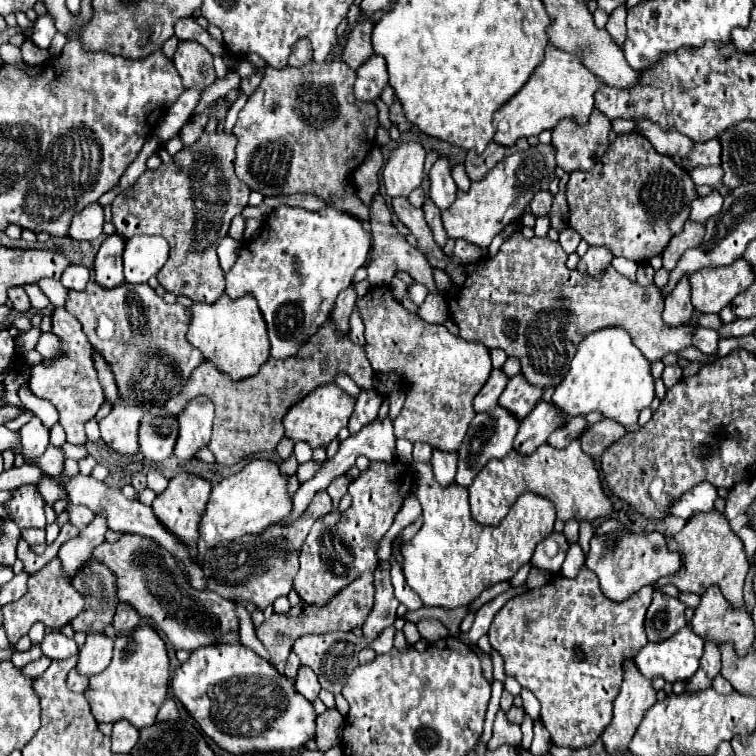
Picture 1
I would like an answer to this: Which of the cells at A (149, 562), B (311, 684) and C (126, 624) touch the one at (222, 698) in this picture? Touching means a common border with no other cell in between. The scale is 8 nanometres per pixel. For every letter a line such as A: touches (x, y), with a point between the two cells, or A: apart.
A: touches (204, 647)
B: touches (300, 692)
C: apart

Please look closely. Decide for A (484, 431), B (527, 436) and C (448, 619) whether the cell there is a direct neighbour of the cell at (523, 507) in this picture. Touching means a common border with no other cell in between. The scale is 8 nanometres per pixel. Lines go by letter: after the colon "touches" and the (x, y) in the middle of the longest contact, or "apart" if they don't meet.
A: touches (461, 485)
B: apart
C: touches (446, 607)

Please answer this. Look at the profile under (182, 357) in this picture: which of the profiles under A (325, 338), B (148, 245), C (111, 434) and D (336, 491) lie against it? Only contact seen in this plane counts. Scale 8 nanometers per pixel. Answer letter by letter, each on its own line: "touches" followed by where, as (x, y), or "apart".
A: touches (183, 383)
B: touches (135, 283)
C: touches (128, 403)
D: apart

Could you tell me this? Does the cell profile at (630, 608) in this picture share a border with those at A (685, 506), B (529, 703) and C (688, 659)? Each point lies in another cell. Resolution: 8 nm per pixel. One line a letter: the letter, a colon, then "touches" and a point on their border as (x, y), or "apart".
A: apart
B: touches (536, 698)
C: touches (639, 648)

